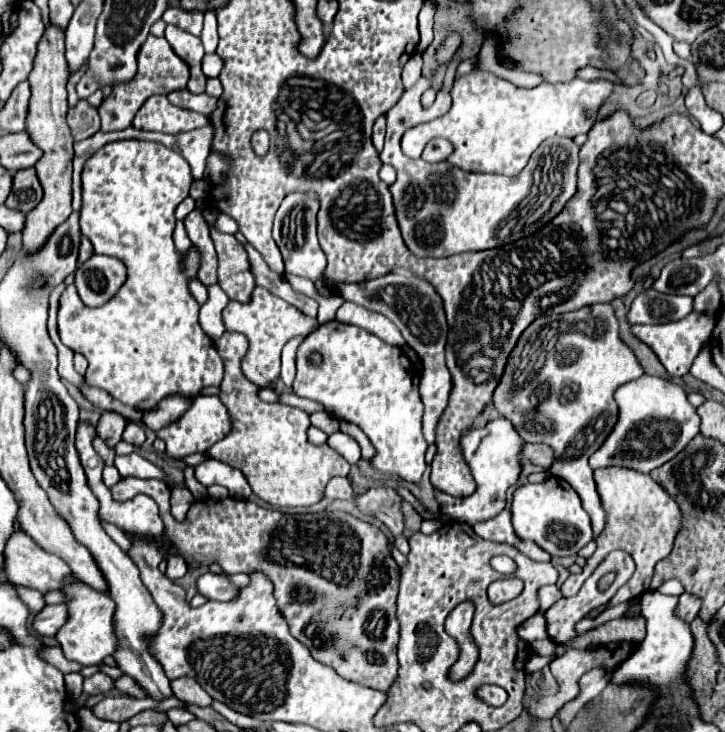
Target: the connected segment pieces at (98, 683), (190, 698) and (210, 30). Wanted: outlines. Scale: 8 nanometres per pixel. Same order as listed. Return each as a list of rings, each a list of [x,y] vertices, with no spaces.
[[[99,672],[91,678],[85,678],[85,682],[83,682],[83,690],[87,694],[107,694],[113,688],[115,688],[115,680],[103,672]]]
[[[177,678],[171,682],[171,688],[181,702],[189,702],[197,706],[211,706],[213,702],[213,698],[193,678]]]
[[[205,12],[205,26],[203,26],[203,34],[201,34],[201,42],[203,42],[206,54],[216,52],[219,36],[217,32],[218,23],[215,20],[213,12]]]

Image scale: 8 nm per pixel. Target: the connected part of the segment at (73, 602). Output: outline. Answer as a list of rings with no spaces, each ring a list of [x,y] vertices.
[[[77,580],[77,584],[71,588],[63,588],[63,592],[69,598],[67,606],[71,612],[71,620],[67,620],[67,624],[59,630],[55,640],[61,644],[69,660],[77,660],[85,666],[101,664],[107,656],[113,656],[119,646],[117,634],[115,634],[115,620],[113,620],[115,602],[111,600],[111,596],[103,592],[95,592],[93,588],[87,588],[87,584],[83,584],[81,580]]]

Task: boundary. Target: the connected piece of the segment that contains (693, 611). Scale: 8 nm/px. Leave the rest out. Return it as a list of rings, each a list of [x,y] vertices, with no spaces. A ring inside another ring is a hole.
[[[683,594],[679,600],[679,614],[687,618],[687,622],[691,622],[693,618],[697,618],[701,608],[701,598],[697,598],[695,594]]]

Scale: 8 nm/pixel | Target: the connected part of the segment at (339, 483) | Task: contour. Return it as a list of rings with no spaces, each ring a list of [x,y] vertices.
[[[335,476],[335,478],[327,484],[325,498],[329,498],[329,500],[349,500],[351,496],[353,496],[353,488],[351,488],[351,484],[349,484],[347,478]]]

